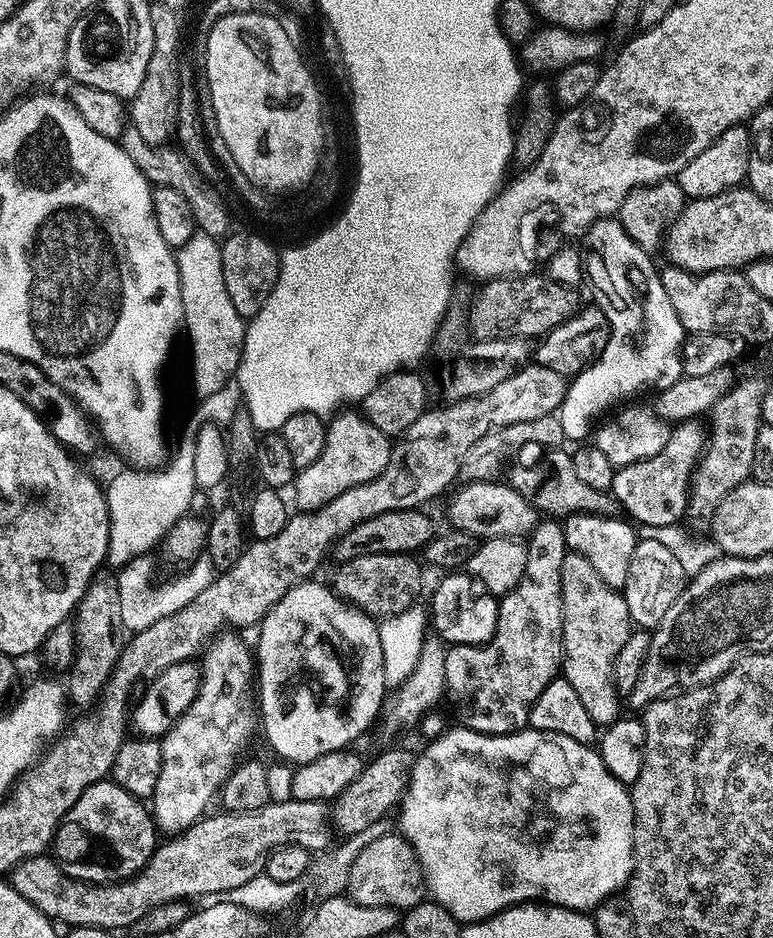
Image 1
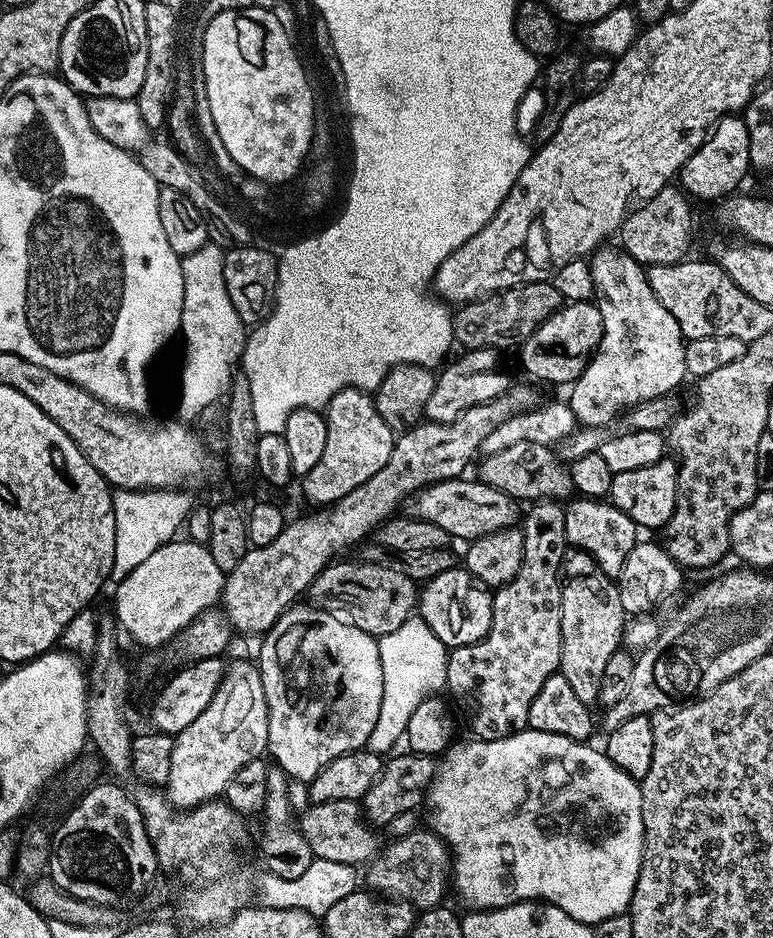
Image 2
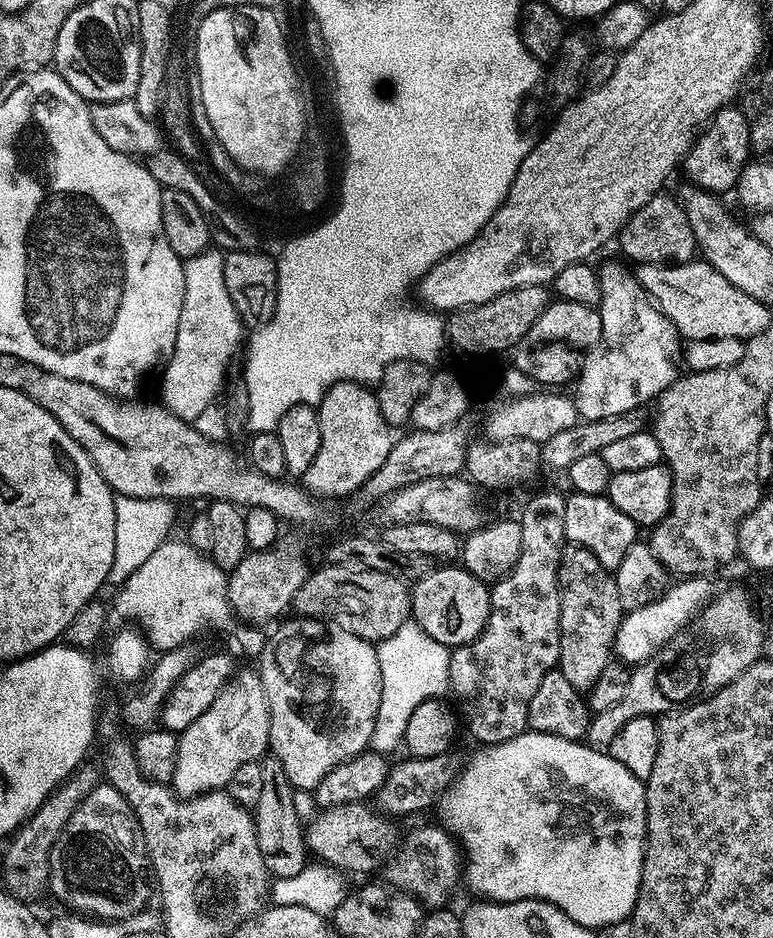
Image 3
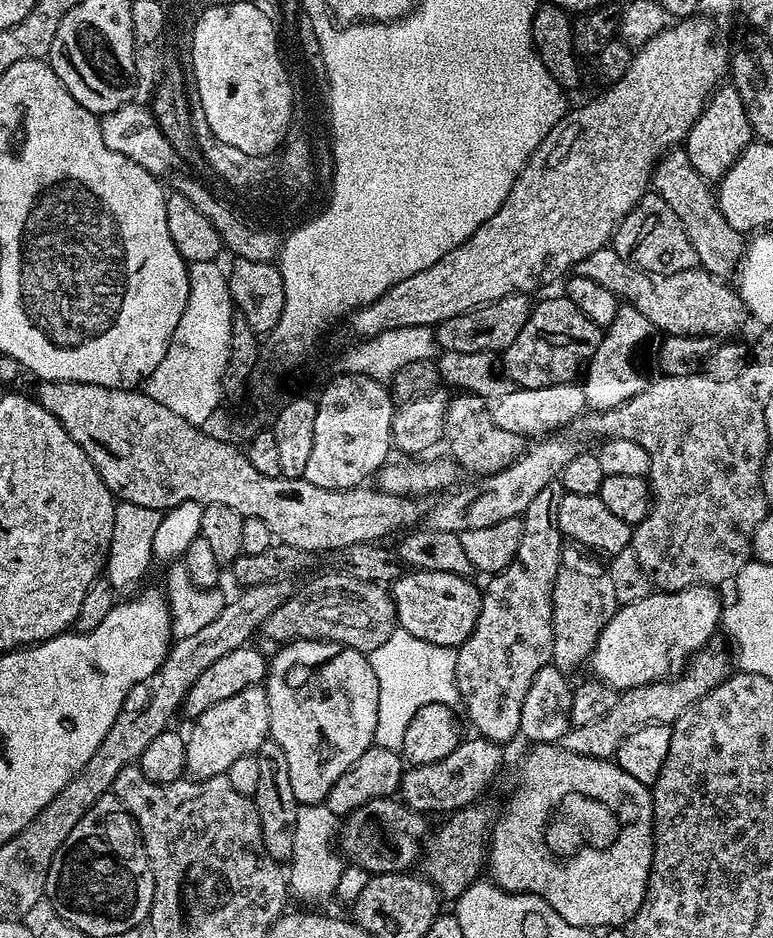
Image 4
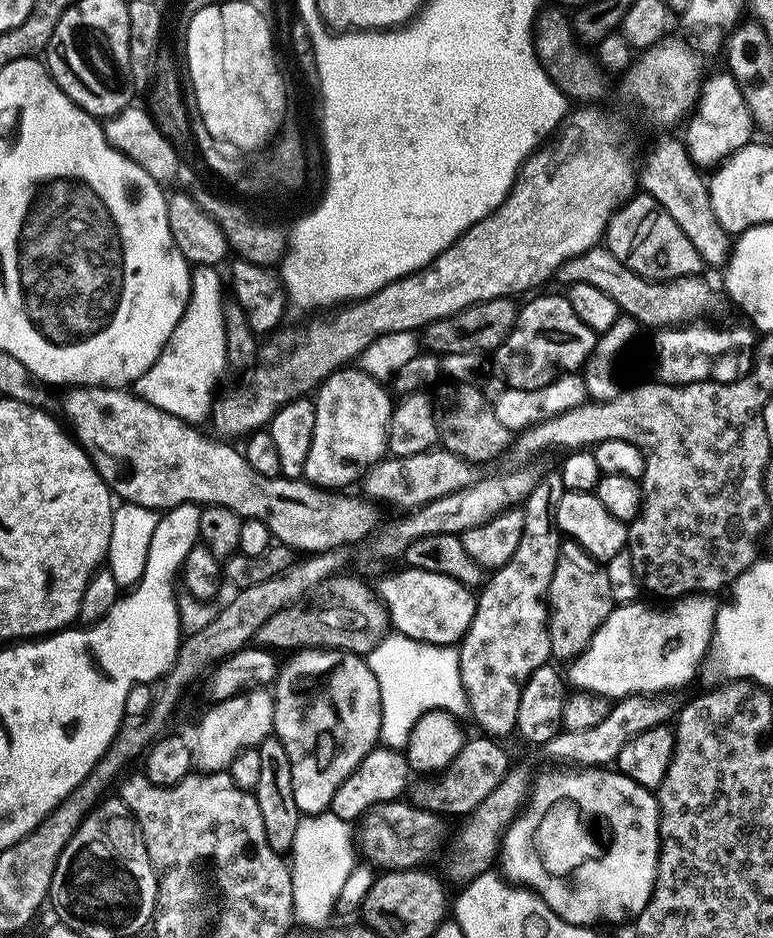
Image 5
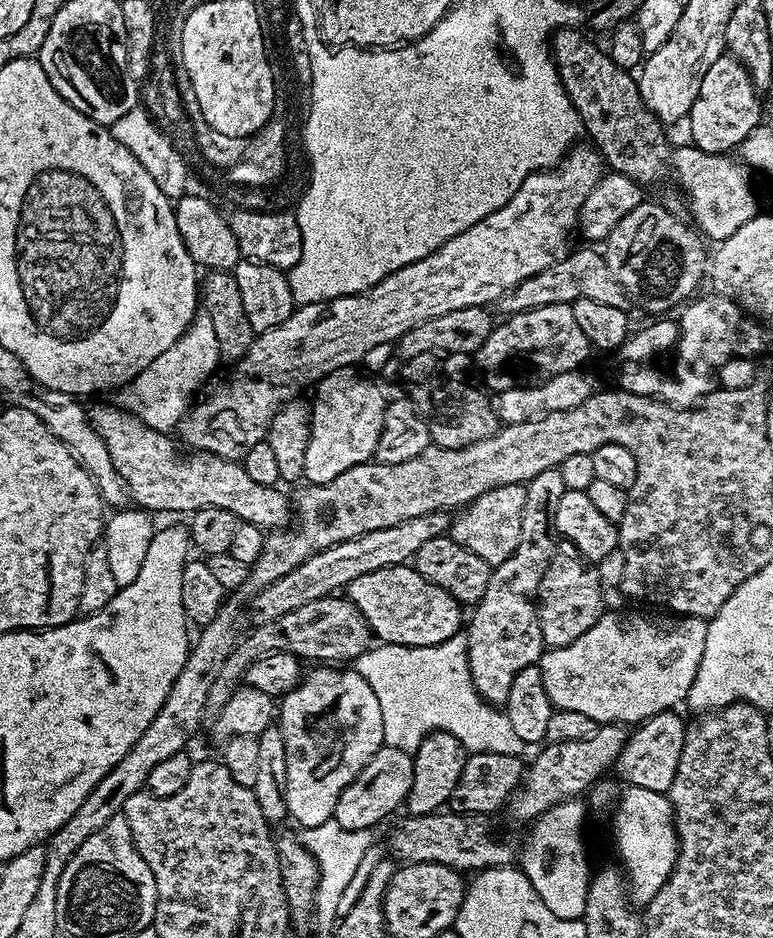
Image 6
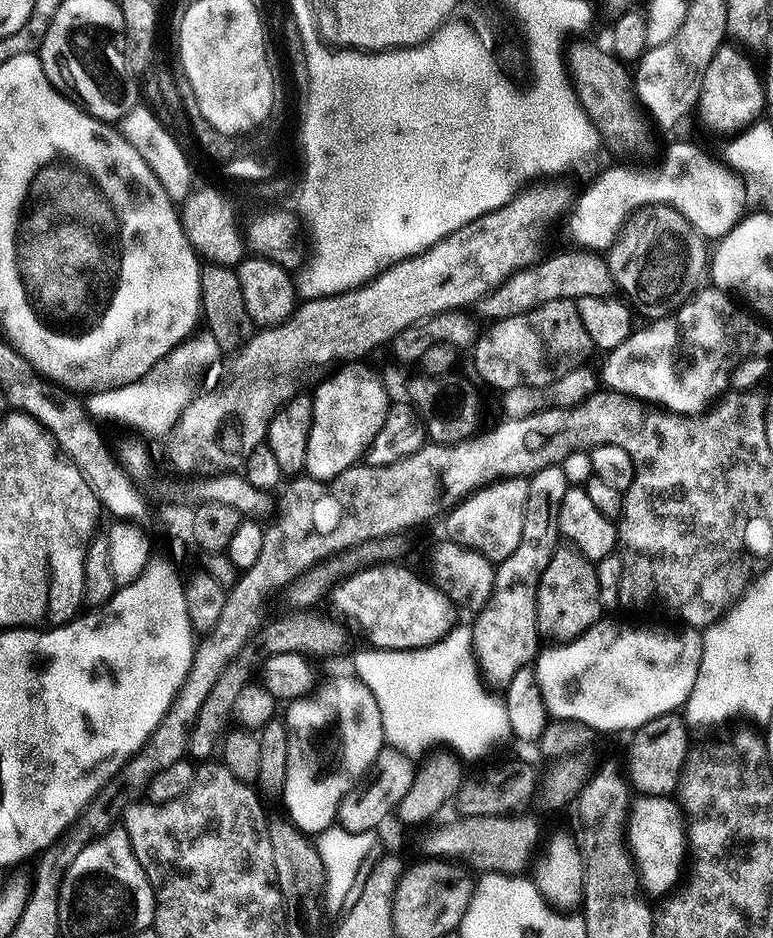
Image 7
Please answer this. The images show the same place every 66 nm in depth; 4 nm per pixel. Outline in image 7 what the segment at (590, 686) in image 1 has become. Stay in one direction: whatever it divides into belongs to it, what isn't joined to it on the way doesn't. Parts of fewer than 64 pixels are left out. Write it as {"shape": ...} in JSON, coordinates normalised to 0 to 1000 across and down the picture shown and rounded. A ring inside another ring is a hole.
{"shape":[[[739,582],[721,583],[717,595],[712,595],[712,603],[701,608],[696,629],[693,630],[693,667],[700,679],[710,678],[714,684],[746,682],[765,665],[777,660],[779,645],[774,639],[774,624],[767,598],[755,594],[752,588]]]}

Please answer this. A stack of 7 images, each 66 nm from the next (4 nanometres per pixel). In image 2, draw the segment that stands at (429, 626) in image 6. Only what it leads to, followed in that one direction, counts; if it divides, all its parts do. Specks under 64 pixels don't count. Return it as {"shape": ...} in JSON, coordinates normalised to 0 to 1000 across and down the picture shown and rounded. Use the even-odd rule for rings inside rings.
{"shape":[[[591,603],[576,611],[568,611],[559,618],[552,619],[541,631],[541,657],[542,660],[561,672],[561,676],[581,692],[596,691],[604,687],[617,687],[634,672],[636,666],[636,636],[638,632],[618,616],[605,611],[604,606]]]}

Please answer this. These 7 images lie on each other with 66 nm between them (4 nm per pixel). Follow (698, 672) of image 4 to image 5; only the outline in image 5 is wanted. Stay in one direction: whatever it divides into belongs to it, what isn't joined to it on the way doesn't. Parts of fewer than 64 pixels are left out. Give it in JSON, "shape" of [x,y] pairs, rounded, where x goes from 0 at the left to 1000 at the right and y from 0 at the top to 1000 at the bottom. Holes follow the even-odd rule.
{"shape":[[[811,742],[807,745],[793,749],[788,754],[784,765],[779,765],[779,770],[774,770],[774,774],[763,774],[763,778],[743,778],[741,780],[731,780],[728,778],[719,781],[717,787],[712,787],[701,794],[701,802],[705,802],[714,810],[721,810],[724,817],[749,817],[754,819],[780,819],[790,816],[799,808],[799,804],[805,800],[805,795],[810,795],[810,791],[815,791],[815,787],[820,787],[825,783],[831,783],[836,778],[841,778],[846,774],[860,771],[865,765],[864,759],[859,756],[859,751],[854,744],[834,744],[831,742]]]}

